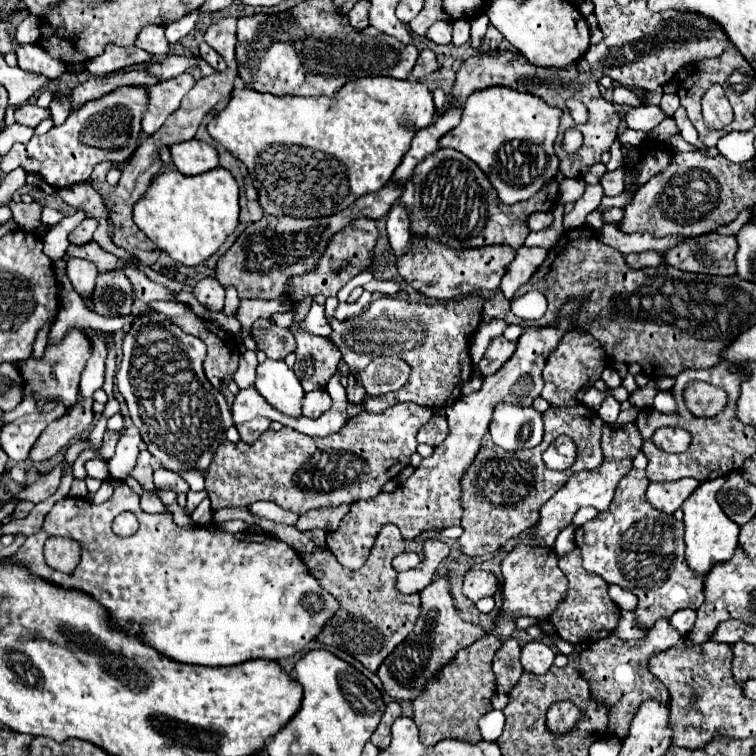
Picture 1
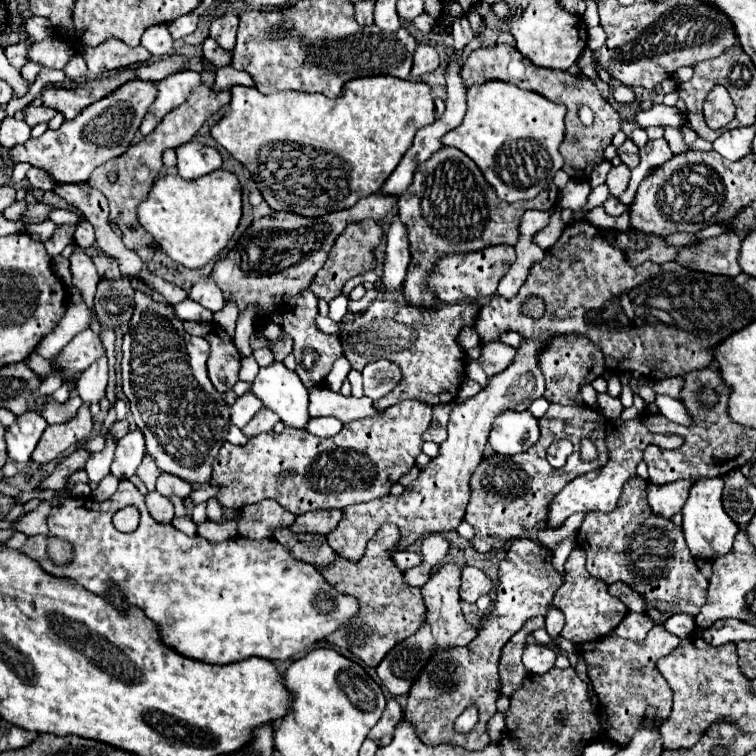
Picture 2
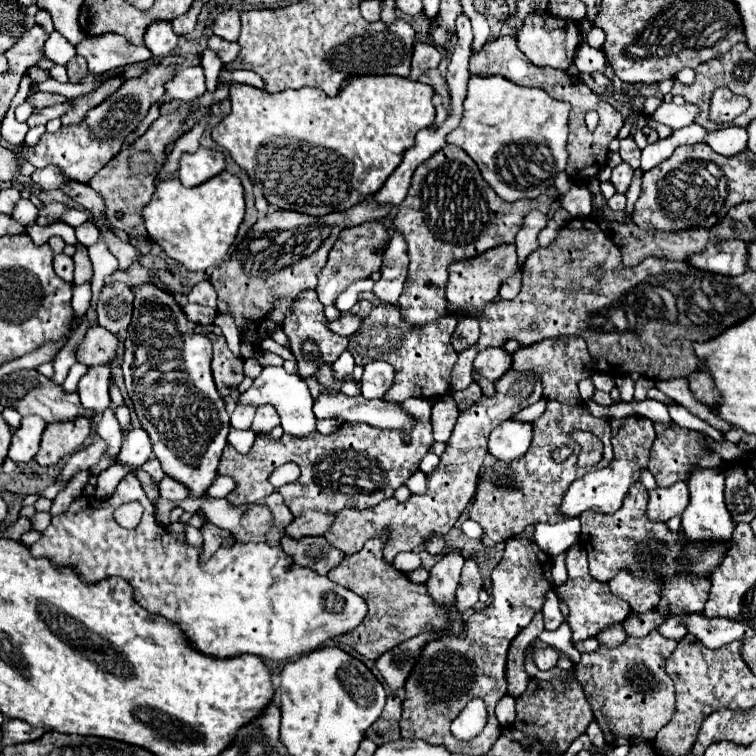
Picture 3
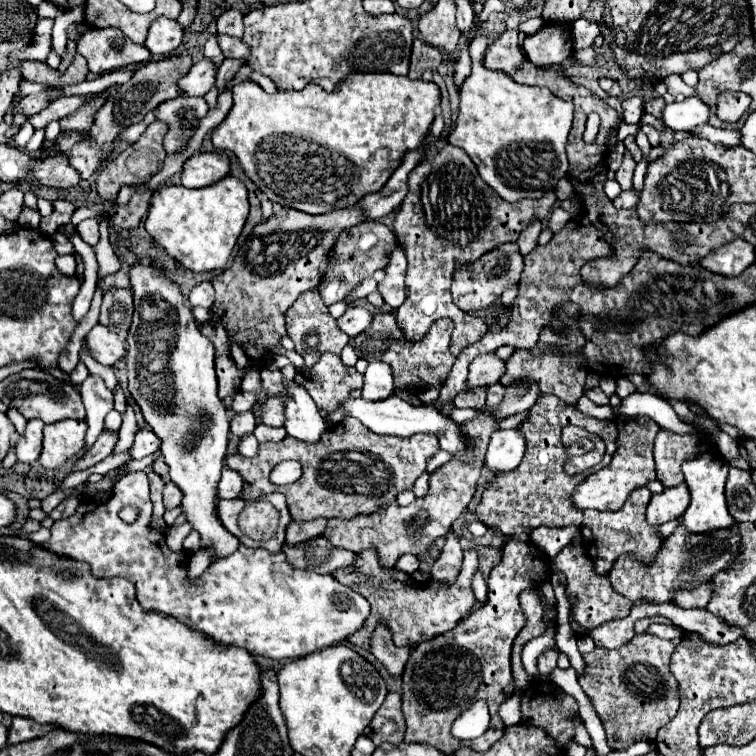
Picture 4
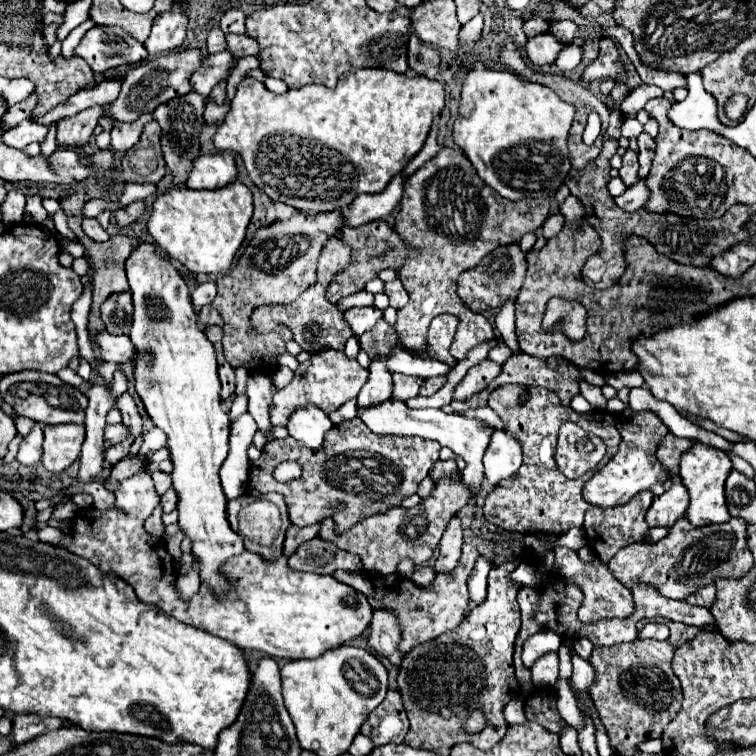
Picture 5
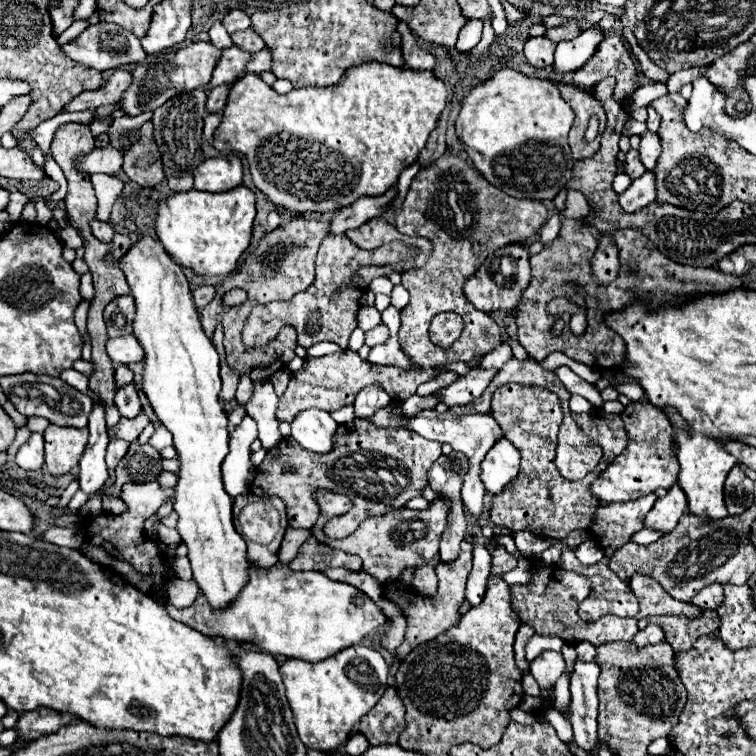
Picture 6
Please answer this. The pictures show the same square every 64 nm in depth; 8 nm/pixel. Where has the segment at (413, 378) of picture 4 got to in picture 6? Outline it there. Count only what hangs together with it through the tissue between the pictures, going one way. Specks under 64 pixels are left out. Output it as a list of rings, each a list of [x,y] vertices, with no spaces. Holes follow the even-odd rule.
[[[442,312],[442,314],[436,314],[432,318],[430,338],[434,344],[448,348],[448,344],[452,344],[456,338],[460,338],[462,328],[464,328],[464,322],[462,322],[460,314]],[[384,324],[372,328],[366,332],[366,344],[368,346],[376,346],[376,344],[384,344],[388,340],[388,328]]]

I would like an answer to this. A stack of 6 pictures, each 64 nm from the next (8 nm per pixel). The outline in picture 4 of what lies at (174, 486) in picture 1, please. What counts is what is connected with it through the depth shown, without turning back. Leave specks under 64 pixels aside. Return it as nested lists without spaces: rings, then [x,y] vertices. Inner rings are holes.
[[[168,480],[166,488],[164,488],[164,506],[166,506],[166,510],[172,510],[172,508],[180,506],[180,500],[182,500],[180,490]]]

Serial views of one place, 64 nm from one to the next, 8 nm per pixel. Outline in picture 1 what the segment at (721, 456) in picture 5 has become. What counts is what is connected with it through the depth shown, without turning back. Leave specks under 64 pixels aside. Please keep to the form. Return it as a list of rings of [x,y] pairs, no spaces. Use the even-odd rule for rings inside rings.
[[[716,478],[716,480],[706,480],[702,482],[682,504],[682,512],[684,512],[684,526],[686,526],[686,556],[688,556],[688,564],[690,568],[694,568],[694,572],[700,572],[700,576],[708,574],[710,568],[716,562],[724,562],[732,558],[732,552],[738,544],[738,532],[740,528],[736,526],[736,522],[732,522],[720,508],[720,504],[716,502],[716,494],[722,488],[724,478]]]

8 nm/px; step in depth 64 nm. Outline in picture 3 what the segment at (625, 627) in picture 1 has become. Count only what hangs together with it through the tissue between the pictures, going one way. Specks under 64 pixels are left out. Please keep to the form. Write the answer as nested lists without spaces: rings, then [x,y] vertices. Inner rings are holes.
[[[650,610],[650,612],[642,614],[642,616],[630,616],[628,620],[624,620],[626,632],[630,636],[646,636],[650,630],[654,630],[658,624],[663,622],[664,618],[656,610]]]

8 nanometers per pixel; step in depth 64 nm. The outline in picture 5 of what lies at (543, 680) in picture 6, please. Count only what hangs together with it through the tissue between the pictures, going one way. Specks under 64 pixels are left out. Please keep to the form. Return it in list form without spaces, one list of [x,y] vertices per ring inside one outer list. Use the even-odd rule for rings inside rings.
[[[548,652],[532,666],[532,682],[536,688],[552,688],[558,678],[558,654]]]

